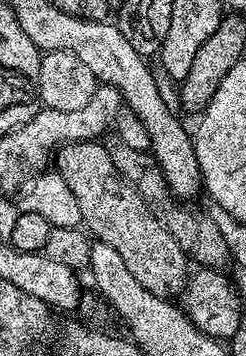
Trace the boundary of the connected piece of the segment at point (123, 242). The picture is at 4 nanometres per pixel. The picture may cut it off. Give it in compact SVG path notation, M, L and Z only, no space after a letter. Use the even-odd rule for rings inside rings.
M102 141L66 142L58 147L53 166L69 184L83 217L82 225L100 242L109 244L125 260L129 272L149 292L158 298L170 299L179 296L187 284L189 255L169 236L169 232L153 216L153 212L141 200L141 196L123 179L113 164L106 145ZM91 230L92 231L91 231ZM175 294L175 295L171 295Z

